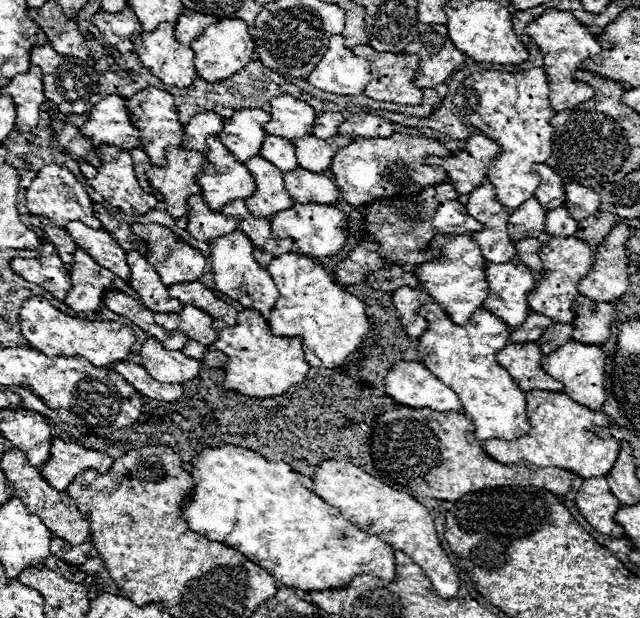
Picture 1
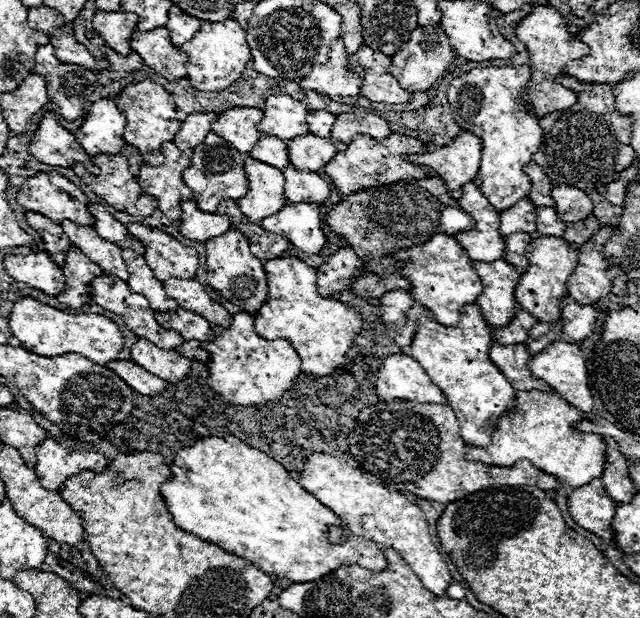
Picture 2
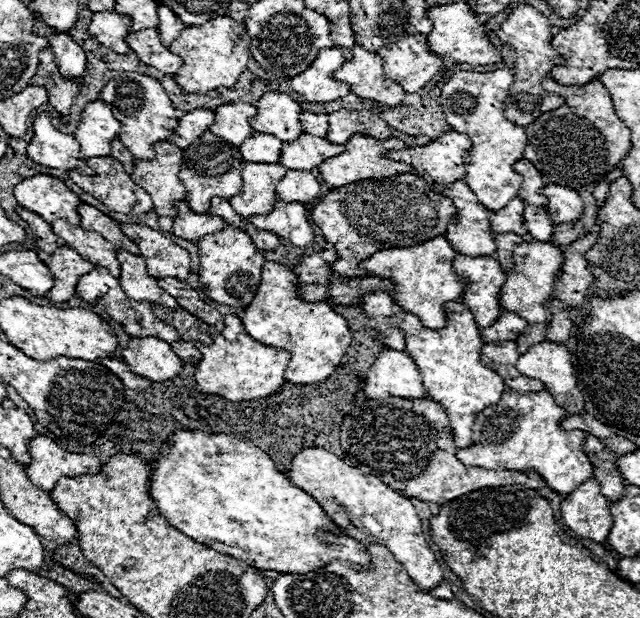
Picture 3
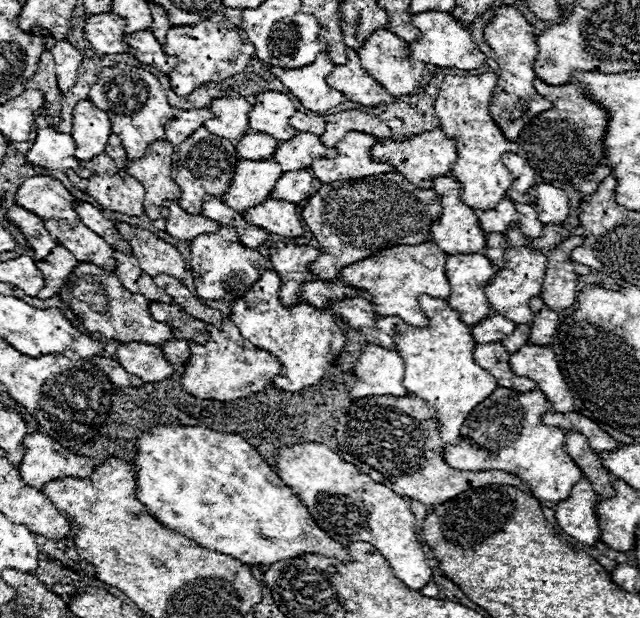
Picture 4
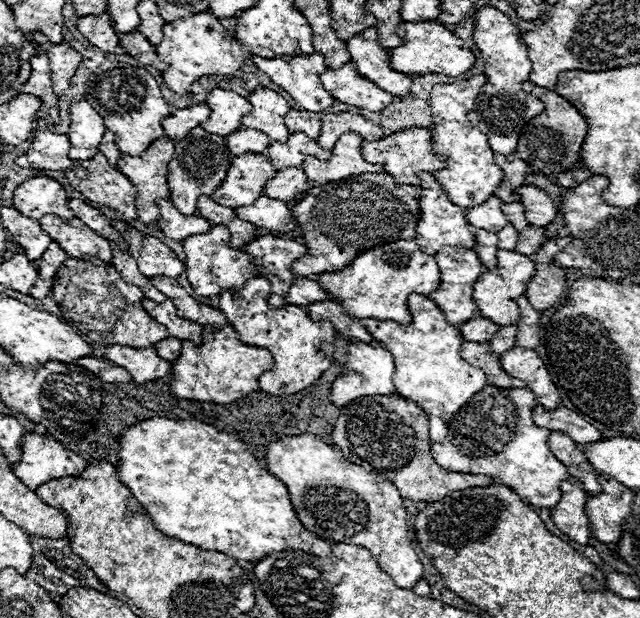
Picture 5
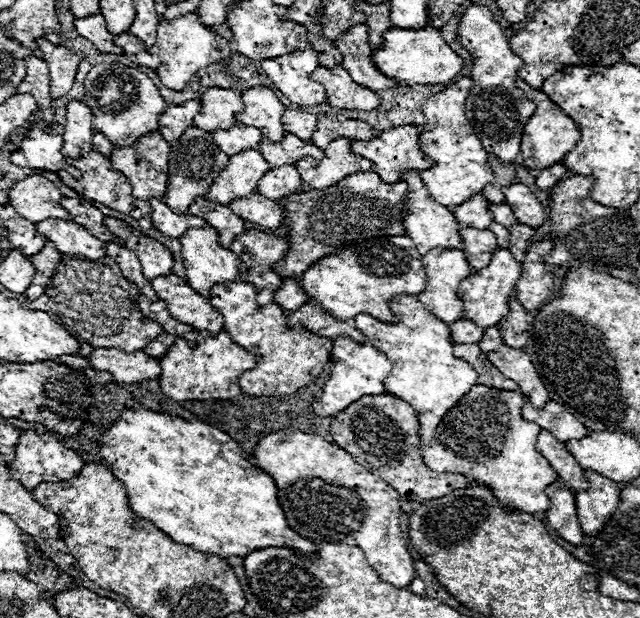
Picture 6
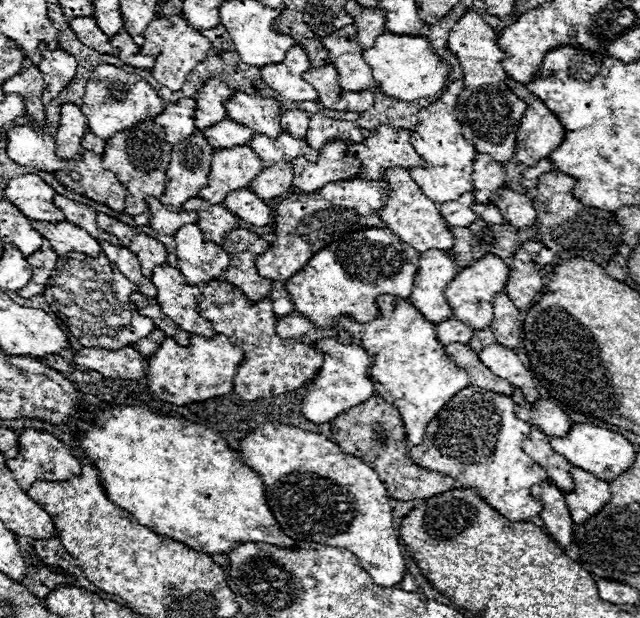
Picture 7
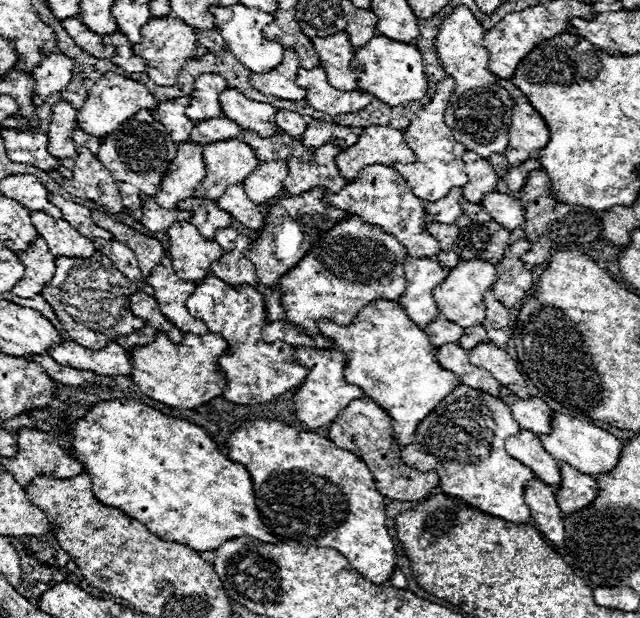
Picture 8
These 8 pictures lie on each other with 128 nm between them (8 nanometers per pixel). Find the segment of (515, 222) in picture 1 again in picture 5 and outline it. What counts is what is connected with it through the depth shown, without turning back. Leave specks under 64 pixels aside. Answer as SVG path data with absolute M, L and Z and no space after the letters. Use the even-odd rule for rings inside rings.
M490 196L484 204L478 204L476 208L466 210L466 220L474 228L482 228L488 232L498 232L508 224L508 218L500 210L500 200L496 196Z

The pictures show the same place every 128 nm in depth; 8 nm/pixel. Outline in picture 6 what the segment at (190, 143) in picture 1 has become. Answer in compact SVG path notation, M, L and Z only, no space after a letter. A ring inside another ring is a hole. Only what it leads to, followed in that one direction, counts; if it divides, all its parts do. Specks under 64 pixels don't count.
M188 100L180 106L170 104L164 112L164 116L160 116L158 124L160 124L160 132L164 136L164 140L174 142L178 140L188 128L192 128L192 120L194 116L200 112L200 100Z

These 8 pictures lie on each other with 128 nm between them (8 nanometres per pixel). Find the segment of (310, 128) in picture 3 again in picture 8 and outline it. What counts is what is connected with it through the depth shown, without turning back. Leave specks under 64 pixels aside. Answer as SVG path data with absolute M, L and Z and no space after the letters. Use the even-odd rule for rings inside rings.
M278 110L276 112L276 124L282 132L286 132L292 138L300 140L300 132L304 132L304 128L308 126L302 118L302 114L298 112L290 112L290 110Z

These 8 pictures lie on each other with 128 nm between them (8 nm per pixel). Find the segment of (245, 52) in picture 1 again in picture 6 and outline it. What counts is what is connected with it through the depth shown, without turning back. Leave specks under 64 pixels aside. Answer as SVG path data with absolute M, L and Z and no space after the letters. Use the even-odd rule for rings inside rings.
M188 14L180 16L180 20L160 22L156 42L148 48L148 52L160 56L162 60L162 66L156 68L156 74L162 80L162 84L168 86L170 90L180 92L200 68L212 62L224 62L230 56L230 44L218 34L210 32L210 28L204 26L196 14Z

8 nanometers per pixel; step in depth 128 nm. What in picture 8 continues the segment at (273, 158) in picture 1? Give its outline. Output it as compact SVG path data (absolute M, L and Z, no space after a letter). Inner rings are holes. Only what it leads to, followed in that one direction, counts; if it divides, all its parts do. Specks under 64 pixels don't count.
M216 118L216 120L202 120L196 122L196 128L192 130L192 136L188 136L188 142L196 144L210 144L210 142L220 142L228 138L238 138L242 134L242 128L236 128L230 120Z

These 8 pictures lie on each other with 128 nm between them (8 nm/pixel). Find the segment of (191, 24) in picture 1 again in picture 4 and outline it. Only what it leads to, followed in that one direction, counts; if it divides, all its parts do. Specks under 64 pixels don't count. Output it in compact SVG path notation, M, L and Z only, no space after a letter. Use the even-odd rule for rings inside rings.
M150 2L150 10L152 10L152 24L148 26L148 30L156 36L156 40L160 44L164 44L166 42L166 32L168 32L168 28L172 28L172 24L168 20L168 14L156 2Z

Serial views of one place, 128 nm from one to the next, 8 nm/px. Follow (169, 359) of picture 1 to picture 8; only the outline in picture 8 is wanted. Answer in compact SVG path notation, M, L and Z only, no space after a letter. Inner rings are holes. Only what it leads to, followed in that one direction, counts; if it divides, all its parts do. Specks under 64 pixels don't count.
M64 340L60 344L52 344L46 354L52 356L62 366L68 366L74 370L92 370L102 376L114 376L114 374L130 376L132 372L130 356L116 342L110 342L102 350L88 350L72 340L68 342Z

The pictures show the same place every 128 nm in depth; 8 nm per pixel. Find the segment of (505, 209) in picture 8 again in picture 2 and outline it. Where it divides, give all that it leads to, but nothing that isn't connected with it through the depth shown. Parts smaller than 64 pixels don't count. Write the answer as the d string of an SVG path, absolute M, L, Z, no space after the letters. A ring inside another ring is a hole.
M558 184L552 188L550 196L556 200L556 214L562 222L576 222L584 220L594 204L586 196L586 192L580 192L578 188L568 188L568 184Z

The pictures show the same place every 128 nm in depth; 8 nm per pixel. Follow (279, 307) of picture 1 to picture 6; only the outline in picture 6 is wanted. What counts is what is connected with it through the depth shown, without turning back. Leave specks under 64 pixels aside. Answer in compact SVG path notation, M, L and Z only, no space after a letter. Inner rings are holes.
M216 284L210 290L210 304L224 316L224 330L230 338L256 356L256 366L246 370L238 380L242 392L250 396L292 394L314 382L330 364L332 340L312 336L304 328L288 328L286 312L278 304L256 304L256 288L252 284Z

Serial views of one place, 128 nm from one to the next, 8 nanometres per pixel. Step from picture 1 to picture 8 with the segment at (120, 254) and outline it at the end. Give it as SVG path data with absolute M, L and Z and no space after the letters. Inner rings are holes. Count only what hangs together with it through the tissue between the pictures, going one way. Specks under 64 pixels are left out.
M32 212L32 226L38 236L42 236L54 256L72 256L72 258L88 258L96 252L94 244L80 236L66 220L52 218L44 212Z

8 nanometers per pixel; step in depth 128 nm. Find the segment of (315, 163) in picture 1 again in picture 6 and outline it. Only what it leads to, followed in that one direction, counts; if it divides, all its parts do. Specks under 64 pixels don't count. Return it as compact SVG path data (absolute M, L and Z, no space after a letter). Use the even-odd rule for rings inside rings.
M286 134L284 140L280 140L280 142L262 138L258 150L266 158L270 168L276 168L280 164L296 164L296 160L300 160L304 156L310 156L310 158L324 156L324 150L320 150L312 142L300 140L298 136L292 136L292 134Z

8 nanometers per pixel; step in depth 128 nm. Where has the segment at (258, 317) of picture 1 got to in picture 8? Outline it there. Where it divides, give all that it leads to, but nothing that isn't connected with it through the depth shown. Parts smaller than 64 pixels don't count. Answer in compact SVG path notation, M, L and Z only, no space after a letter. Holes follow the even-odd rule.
M162 332L156 334L156 340L152 340L146 346L134 346L128 354L130 354L130 364L132 364L132 382L138 386L140 392L144 392L148 398L158 400L166 406L172 408L196 408L208 400L212 400L214 396L222 394L222 388L226 384L224 376L216 370L216 360L220 358L220 354L224 354L224 350L228 348L226 340L220 334L212 334L208 332L206 336L188 336L184 334L180 344L170 342Z

